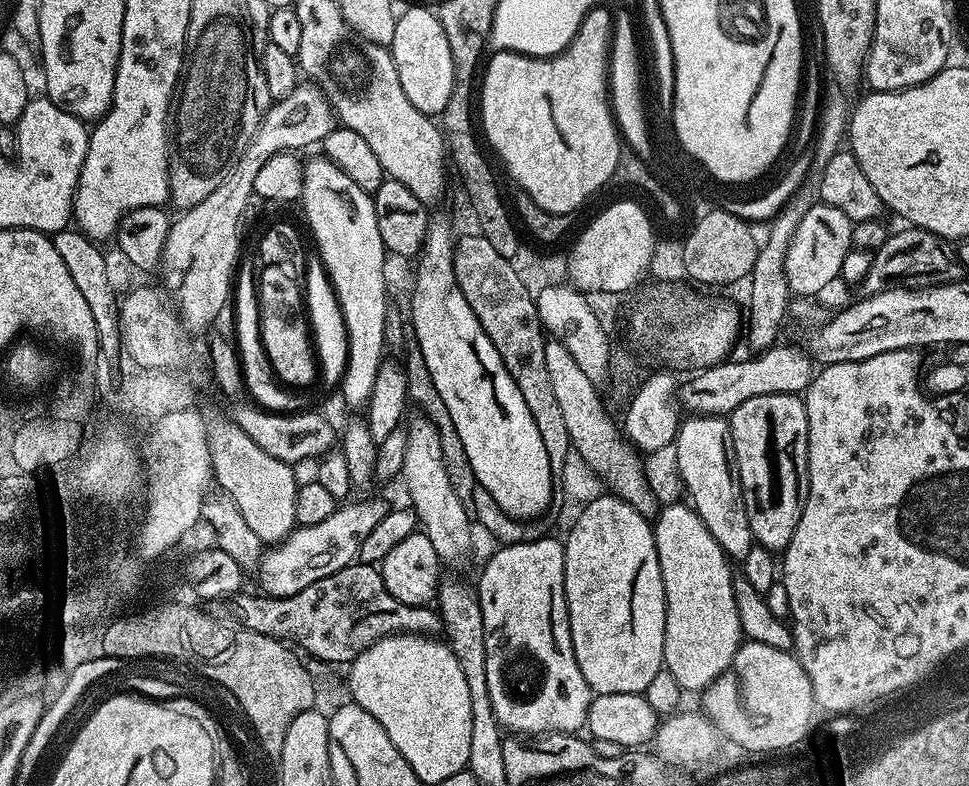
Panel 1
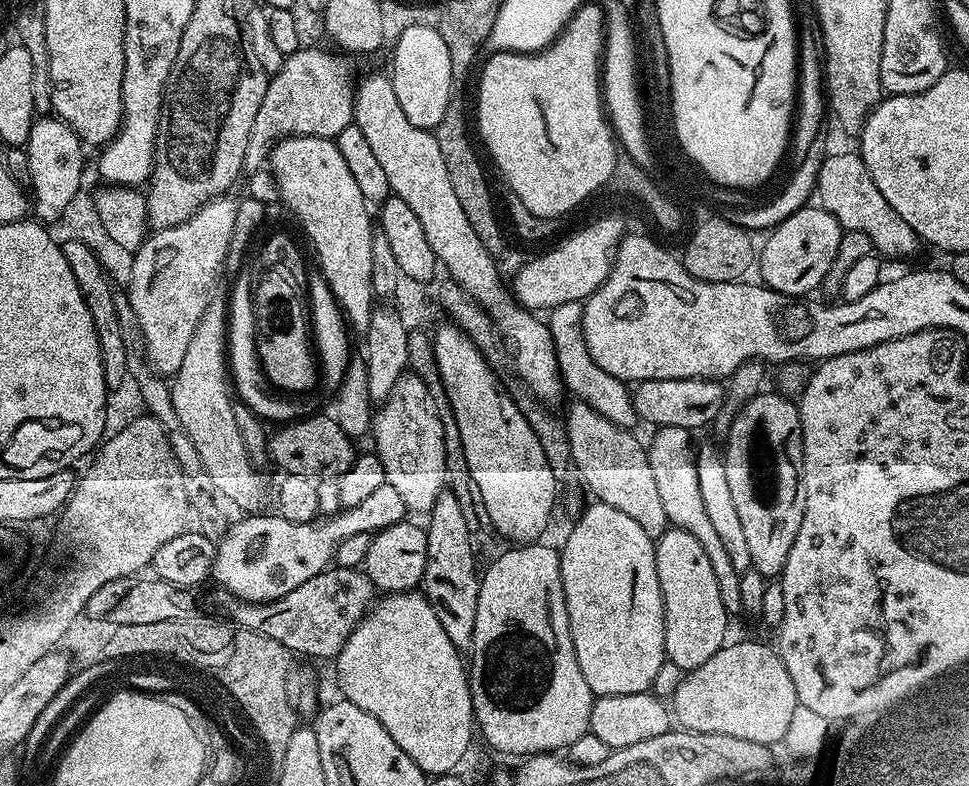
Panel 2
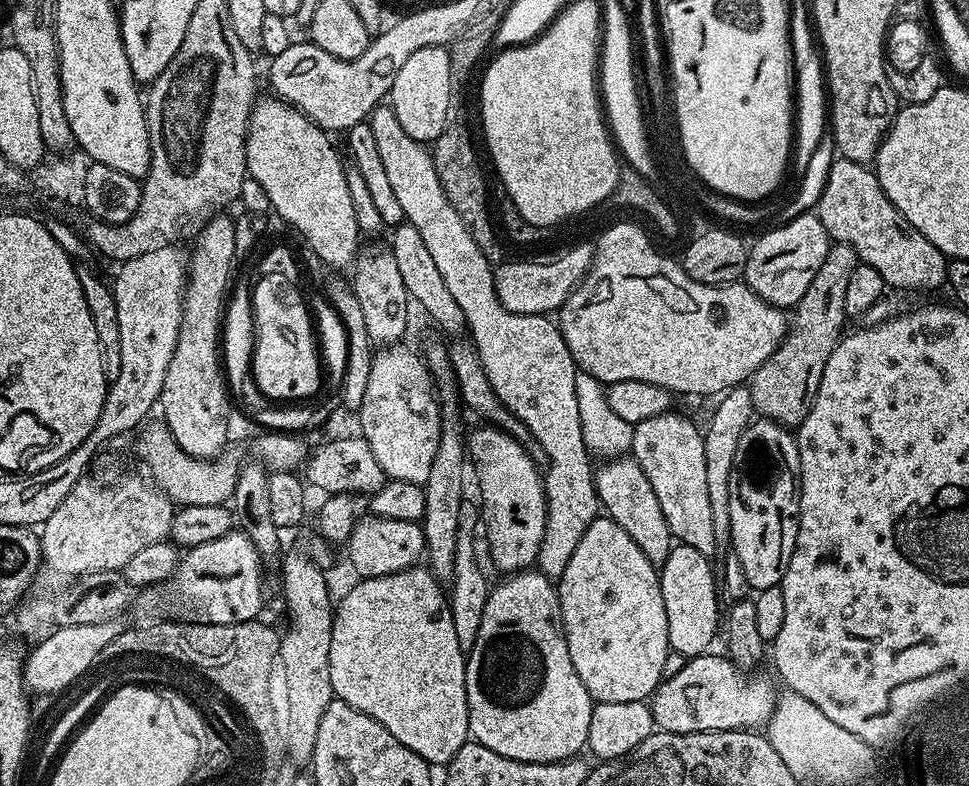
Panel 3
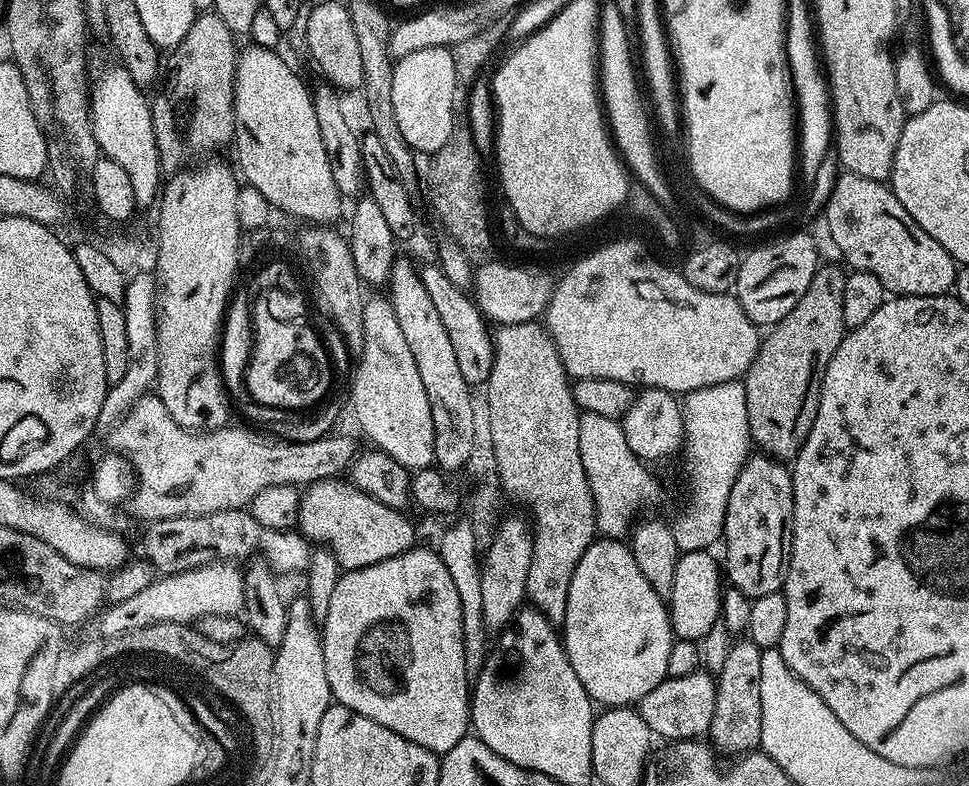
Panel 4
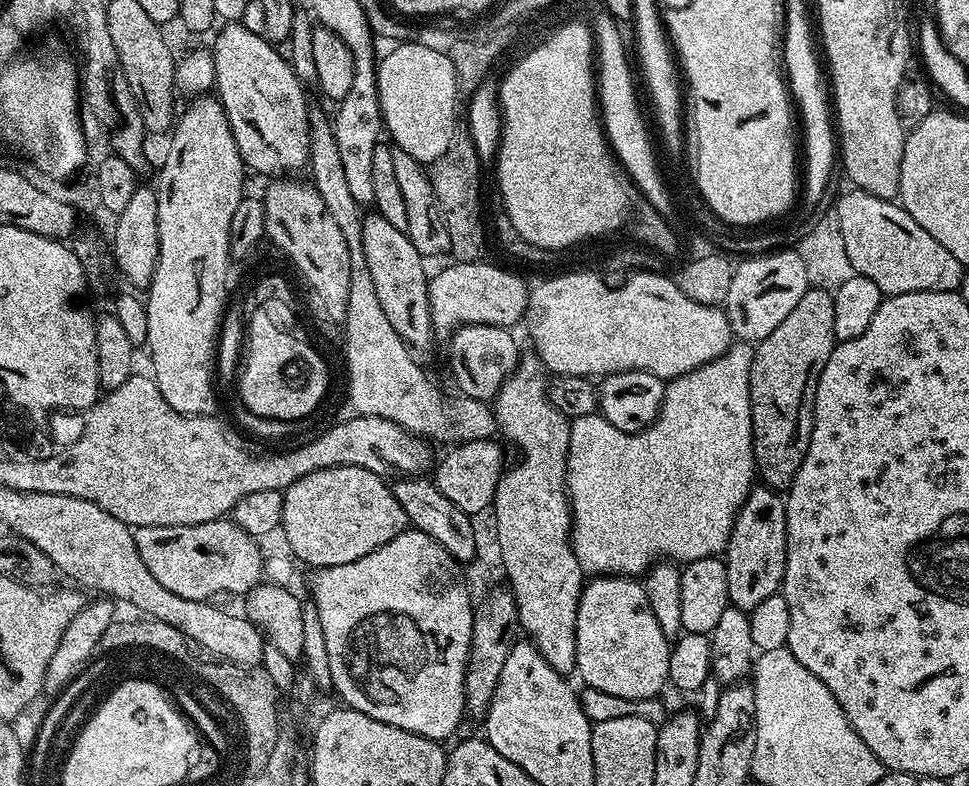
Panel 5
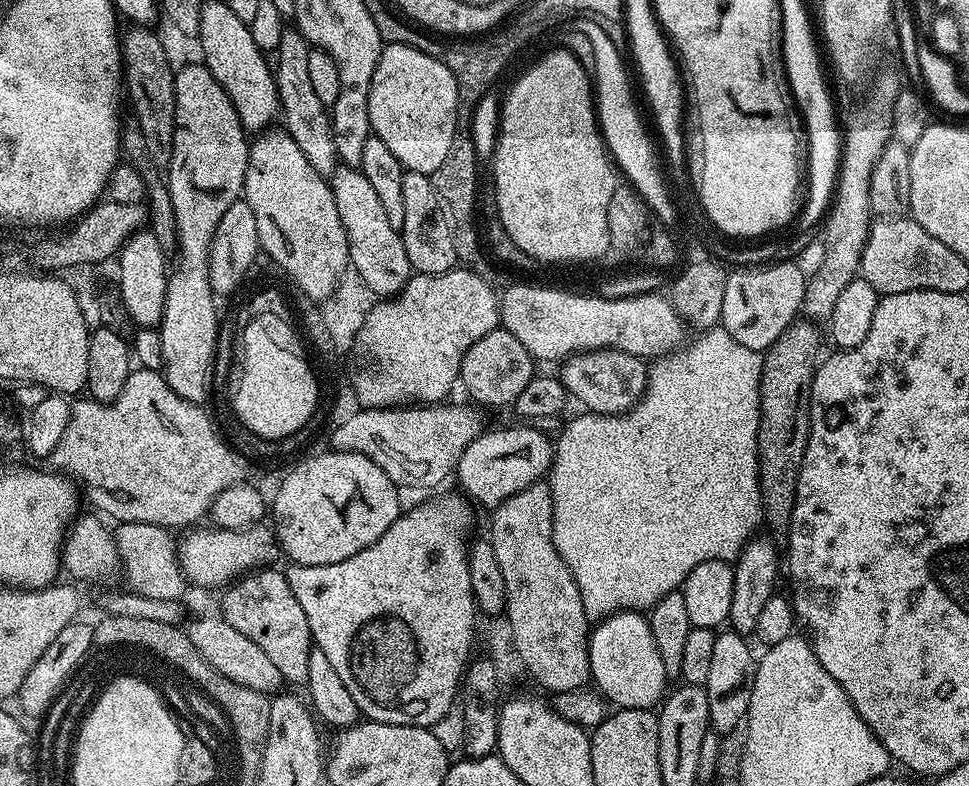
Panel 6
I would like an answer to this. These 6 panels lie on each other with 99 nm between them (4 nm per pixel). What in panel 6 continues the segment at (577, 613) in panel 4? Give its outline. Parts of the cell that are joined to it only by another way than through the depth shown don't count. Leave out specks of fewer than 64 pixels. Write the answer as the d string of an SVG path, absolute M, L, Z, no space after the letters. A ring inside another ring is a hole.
M636 610L613 612L597 624L600 625L597 628L595 625L588 637L591 683L605 701L616 703L617 709L655 709L665 699L670 677L666 674L666 666L662 666L658 646L654 646L654 634L648 625L647 615Z

